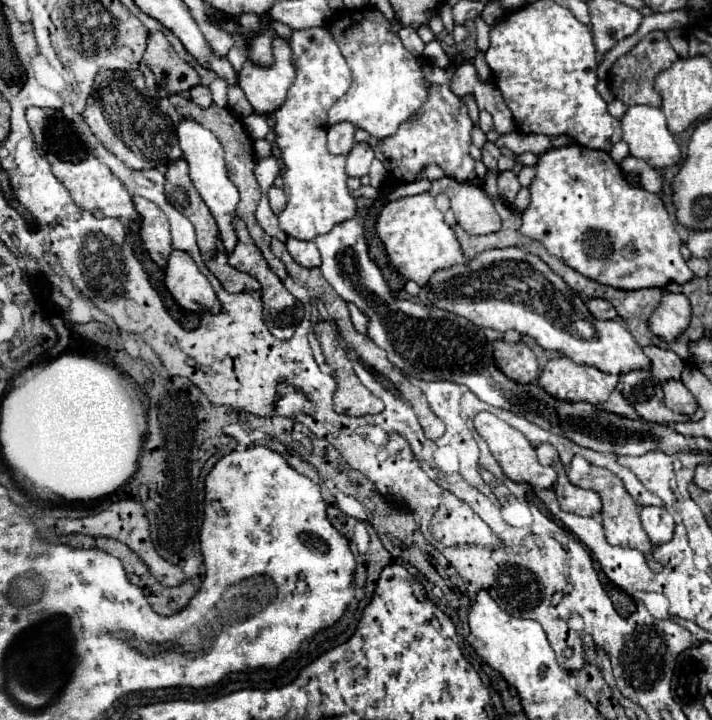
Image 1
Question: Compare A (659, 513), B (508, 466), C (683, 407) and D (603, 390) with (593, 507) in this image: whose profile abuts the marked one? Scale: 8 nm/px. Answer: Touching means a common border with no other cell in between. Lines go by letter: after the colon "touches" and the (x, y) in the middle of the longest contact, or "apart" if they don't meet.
A: apart
B: touches (555, 481)
C: apart
D: apart

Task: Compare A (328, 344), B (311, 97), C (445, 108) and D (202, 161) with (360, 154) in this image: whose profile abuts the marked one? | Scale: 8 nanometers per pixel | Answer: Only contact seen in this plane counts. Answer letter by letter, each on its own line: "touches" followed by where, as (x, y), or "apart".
A: apart
B: touches (345, 166)
C: touches (369, 145)
D: apart

